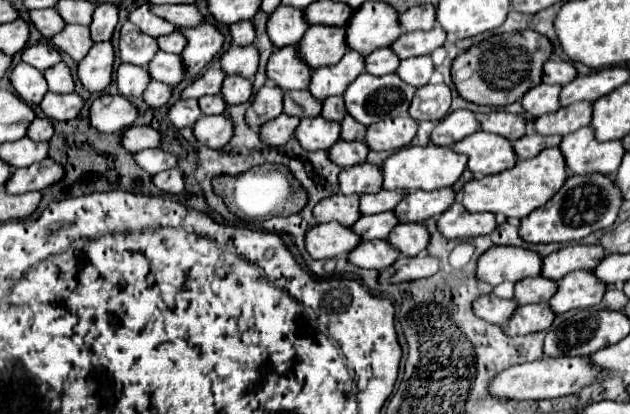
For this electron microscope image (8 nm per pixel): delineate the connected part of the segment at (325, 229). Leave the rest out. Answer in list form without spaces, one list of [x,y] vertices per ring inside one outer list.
[[[335,222],[317,224],[305,234],[305,248],[315,260],[345,258],[359,242],[361,236]]]

